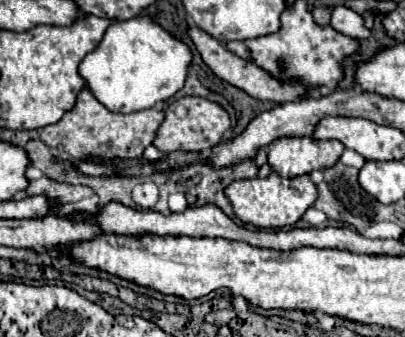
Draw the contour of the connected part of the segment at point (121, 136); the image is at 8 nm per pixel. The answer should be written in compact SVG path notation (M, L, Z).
M82 89L76 95L76 105L64 113L64 117L54 123L38 129L40 139L56 149L58 155L76 161L76 159L86 159L86 157L96 157L96 159L138 159L142 157L142 151L152 143L156 129L160 127L164 119L164 111L160 109L144 109L136 113L110 113L102 103L94 99L94 95L88 89Z

